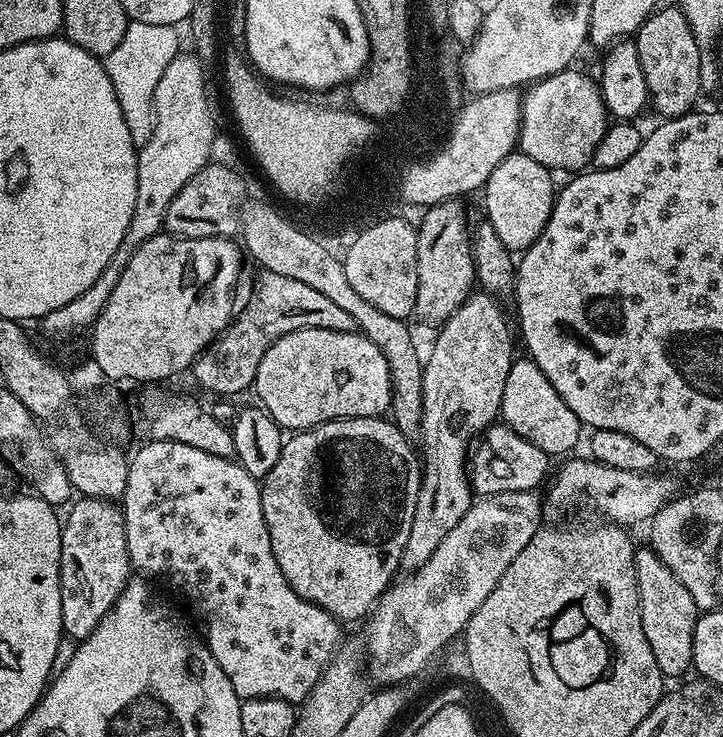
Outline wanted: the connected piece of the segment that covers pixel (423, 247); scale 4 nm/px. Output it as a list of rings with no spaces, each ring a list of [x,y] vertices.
[[[459,199],[433,204],[416,228],[418,246],[418,298],[415,315],[428,324],[439,326],[466,302],[476,284],[476,267],[472,257],[470,224],[464,221],[464,208]]]

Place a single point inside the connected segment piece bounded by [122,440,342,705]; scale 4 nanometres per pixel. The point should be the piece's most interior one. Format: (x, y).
(196, 518)

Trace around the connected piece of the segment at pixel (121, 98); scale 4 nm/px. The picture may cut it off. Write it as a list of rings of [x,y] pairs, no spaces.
[[[133,20],[126,26],[126,34],[122,34],[122,42],[118,42],[118,47],[110,50],[110,54],[103,57],[102,63],[106,74],[110,78],[110,86],[114,86],[114,94],[118,94],[118,106],[122,106],[122,118],[126,118],[126,126],[130,130],[130,138],[136,143],[137,149],[146,146],[146,142],[150,142],[150,138],[154,134],[154,90],[158,90],[158,81],[162,79],[162,74],[166,74],[166,66],[170,66],[170,62],[181,55],[180,36],[177,29],[173,26],[154,26],[150,22],[138,22]]]

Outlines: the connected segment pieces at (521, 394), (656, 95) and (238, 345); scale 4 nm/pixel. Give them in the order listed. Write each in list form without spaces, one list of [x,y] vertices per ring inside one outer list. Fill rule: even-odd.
[[[530,358],[513,359],[510,374],[506,377],[506,390],[502,393],[502,406],[499,419],[508,425],[514,434],[526,438],[526,442],[534,442],[538,450],[542,450],[550,458],[563,457],[580,440],[582,425],[580,420],[562,402],[558,390],[550,386],[550,378],[538,370],[538,366]]]
[[[657,7],[635,33],[634,41],[642,73],[646,78],[651,107],[656,107],[660,118],[684,116],[697,107],[700,90],[700,43],[694,38],[690,22],[680,13],[679,7]]]
[[[257,271],[256,285],[252,288],[252,297],[248,300],[248,305],[240,313],[231,317],[230,323],[203,352],[197,356],[196,361],[192,363],[190,376],[193,376],[202,387],[208,392],[213,392],[216,398],[233,398],[239,392],[244,392],[253,387],[258,374],[260,360],[270,350],[278,338],[290,334],[294,330],[303,328],[317,328],[318,330],[338,330],[339,332],[357,331],[354,318],[346,310],[341,310],[326,294],[321,294],[319,290],[314,290],[306,286],[306,282],[297,282],[295,278],[285,278],[282,274],[273,272]]]

